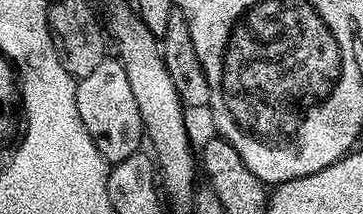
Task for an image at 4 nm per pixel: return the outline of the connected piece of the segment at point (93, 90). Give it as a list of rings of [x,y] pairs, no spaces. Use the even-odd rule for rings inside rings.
[[[111,55],[104,57],[103,62],[90,75],[78,78],[75,94],[77,95],[77,112],[81,114],[81,123],[85,123],[85,131],[89,131],[93,143],[97,143],[97,151],[101,151],[101,155],[108,163],[129,159],[129,155],[140,152],[142,145],[139,144],[144,144],[145,141],[141,111],[137,111],[137,98],[133,95],[133,87],[129,87],[125,67],[119,60]]]

